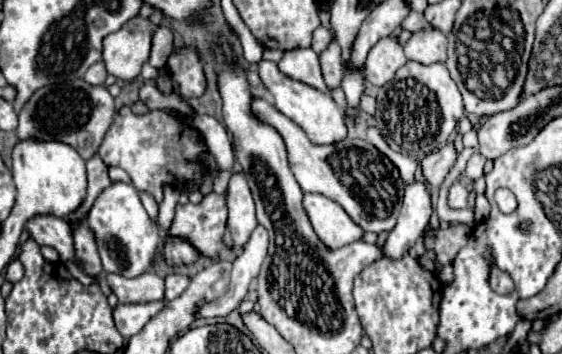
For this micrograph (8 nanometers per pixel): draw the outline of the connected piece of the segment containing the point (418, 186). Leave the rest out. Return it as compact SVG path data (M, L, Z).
M414 181L410 187L406 187L398 223L390 231L386 243L382 245L382 257L400 259L402 255L406 255L424 233L424 227L430 221L430 213L432 213L430 191L426 183Z

